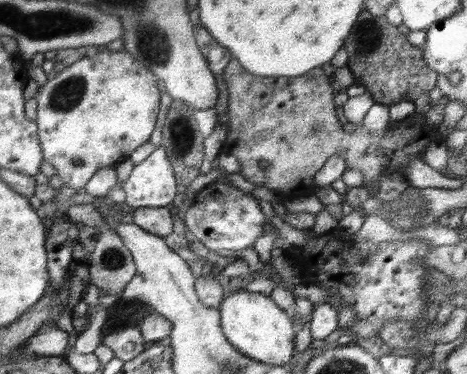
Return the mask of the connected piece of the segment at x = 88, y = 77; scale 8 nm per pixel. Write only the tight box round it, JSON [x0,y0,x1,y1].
[37,51,161,187]

